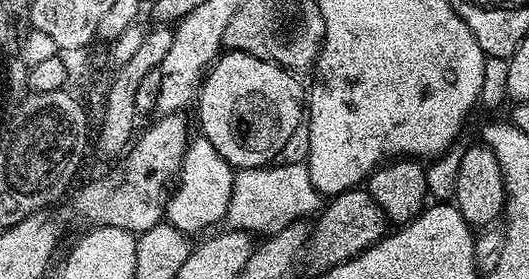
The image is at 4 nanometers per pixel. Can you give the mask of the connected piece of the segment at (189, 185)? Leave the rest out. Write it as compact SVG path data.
M202 134L195 135L188 143L183 162L176 180L177 186L171 191L168 205L165 208L167 223L187 235L194 235L212 224L220 221L227 215L230 194L233 188L234 170L208 139Z

